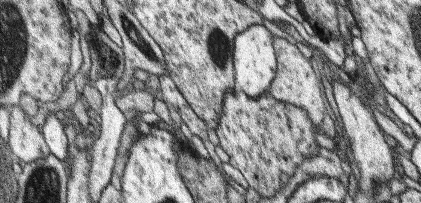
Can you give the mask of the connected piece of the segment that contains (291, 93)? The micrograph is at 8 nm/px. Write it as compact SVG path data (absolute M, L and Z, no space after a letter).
M274 37L274 45L279 55L279 73L276 80L272 83L269 92L283 102L304 108L314 123L323 124L325 120L325 100L323 100L323 86L321 86L321 78L315 74L313 64L309 58L303 56L303 52L291 44L285 38Z

